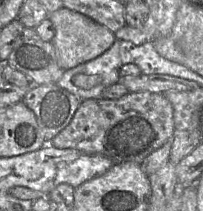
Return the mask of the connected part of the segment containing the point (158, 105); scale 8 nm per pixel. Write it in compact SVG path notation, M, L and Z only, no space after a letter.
M127 92L118 99L82 100L70 123L52 139L51 144L57 149L75 149L88 155L102 155L114 165L127 162L142 165L154 151L171 141L174 132L173 107L163 93Z

